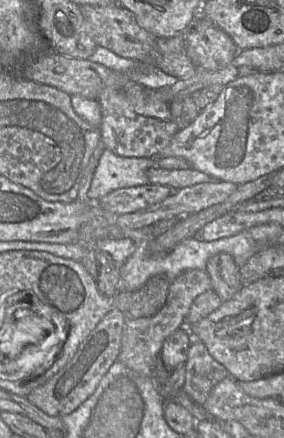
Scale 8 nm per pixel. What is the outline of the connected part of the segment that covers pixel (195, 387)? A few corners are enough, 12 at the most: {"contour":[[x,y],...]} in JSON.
{"contour":[[193,340],[182,389],[203,405],[228,377],[203,343]]}

